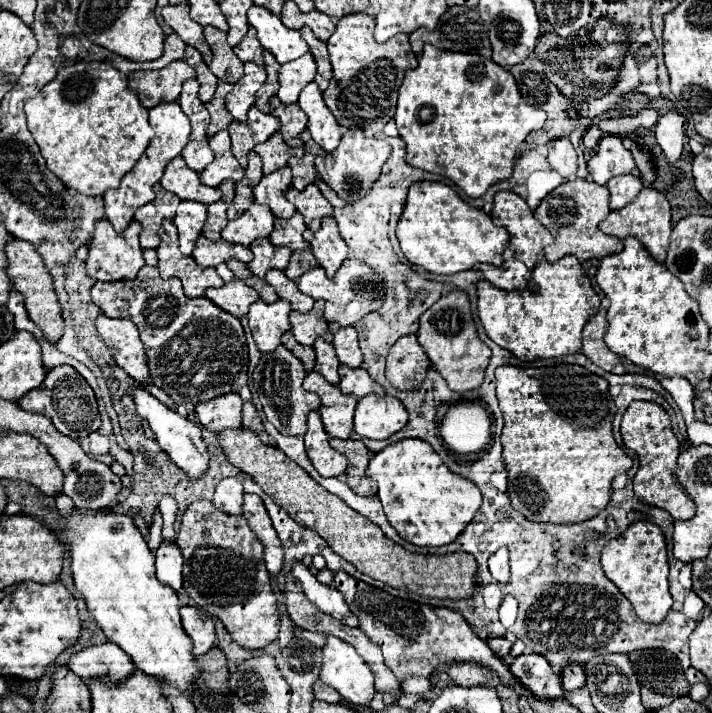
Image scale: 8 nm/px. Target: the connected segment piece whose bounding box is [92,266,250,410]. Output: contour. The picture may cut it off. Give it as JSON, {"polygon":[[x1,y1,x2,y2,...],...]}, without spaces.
{"polygon":[[144,266,136,280,124,282,96,282,92,288,92,300,108,318,128,318,140,330,140,340,148,352,148,366,152,380,174,402,186,402,192,410,200,400,212,400,216,396,236,392,244,402,250,402,248,388,248,346,242,324,236,316,220,310,208,298,186,298,178,278,162,280,158,268]]}

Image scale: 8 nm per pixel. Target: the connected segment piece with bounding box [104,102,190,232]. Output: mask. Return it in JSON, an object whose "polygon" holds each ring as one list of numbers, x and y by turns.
{"polygon":[[166,102,166,104,154,106,150,110,150,124,154,124,154,138,150,140,150,146,146,148,146,152,142,154,138,164,122,178,122,182,120,182,120,186,116,190,104,192,106,220,110,224,114,224,116,232,124,232,124,228,128,228,128,224,132,222,134,212,140,206,154,200,152,186,156,182,160,182,166,164,184,150,184,146,188,144,188,138,190,138,190,120,188,120,188,116,184,116,178,102]]}

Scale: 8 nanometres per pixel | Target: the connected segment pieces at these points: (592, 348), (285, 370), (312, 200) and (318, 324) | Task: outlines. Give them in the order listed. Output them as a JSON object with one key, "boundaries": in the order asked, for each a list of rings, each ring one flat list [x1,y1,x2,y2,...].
{"boundaries":[[[606,304,600,306,598,314,586,324,584,328,584,346,582,352,602,370,610,372,610,374,626,374,626,368,620,360,620,356,616,356,606,344,604,344,604,332,606,332]],[[278,346,274,352,262,354,262,358,260,358,260,362,252,374,252,384,254,384,254,388,262,400,266,418,286,436,304,436,308,412,320,408,320,398,302,388,304,376,306,376,304,366,284,346]],[[308,184,302,192,296,188,290,188,286,192,286,198,296,206,296,210,304,216,306,226,316,232,320,228,320,220,326,216,332,216,330,202,320,194,316,184]],[[316,300,314,308,308,314,290,312,290,324,292,324,292,332,300,344,312,346,318,336,332,342,328,322,324,320,324,302,322,300]]]}

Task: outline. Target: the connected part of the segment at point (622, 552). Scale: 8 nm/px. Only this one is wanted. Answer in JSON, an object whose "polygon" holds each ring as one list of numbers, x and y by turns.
{"polygon":[[640,520,634,522,626,532,624,538,618,536,610,540,602,548,602,568,610,582,618,586,618,590,630,600,636,616,644,622,658,624,666,618,668,610,672,608,672,596,668,586,668,556,666,556,666,540,654,522]]}

